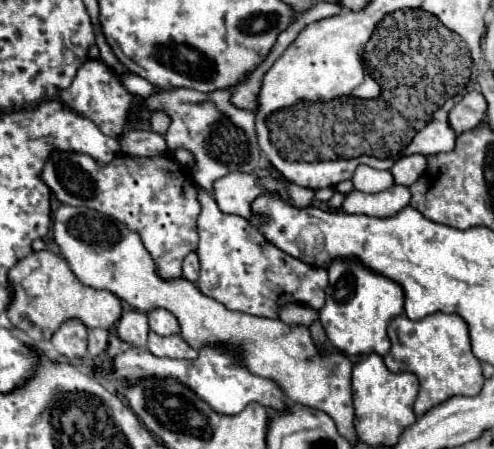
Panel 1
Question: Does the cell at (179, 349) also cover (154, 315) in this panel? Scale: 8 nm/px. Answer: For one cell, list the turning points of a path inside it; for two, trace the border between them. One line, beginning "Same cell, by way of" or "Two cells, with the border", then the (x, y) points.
Two cells, with the border (150, 331), (153, 331), (155, 332), (155, 334), (164, 337), (174, 336), (175, 334), (180, 333)

